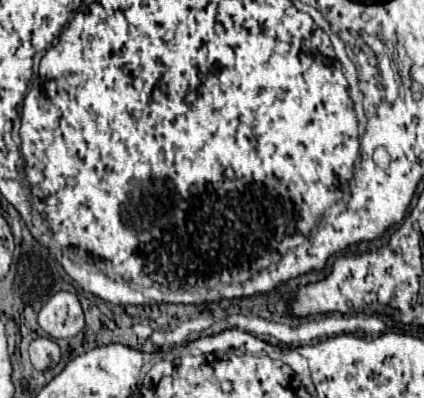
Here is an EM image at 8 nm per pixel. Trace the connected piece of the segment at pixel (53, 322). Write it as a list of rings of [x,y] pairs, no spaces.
[[[56,292],[40,310],[38,324],[52,338],[72,338],[84,328],[84,314],[78,298],[70,292]]]

